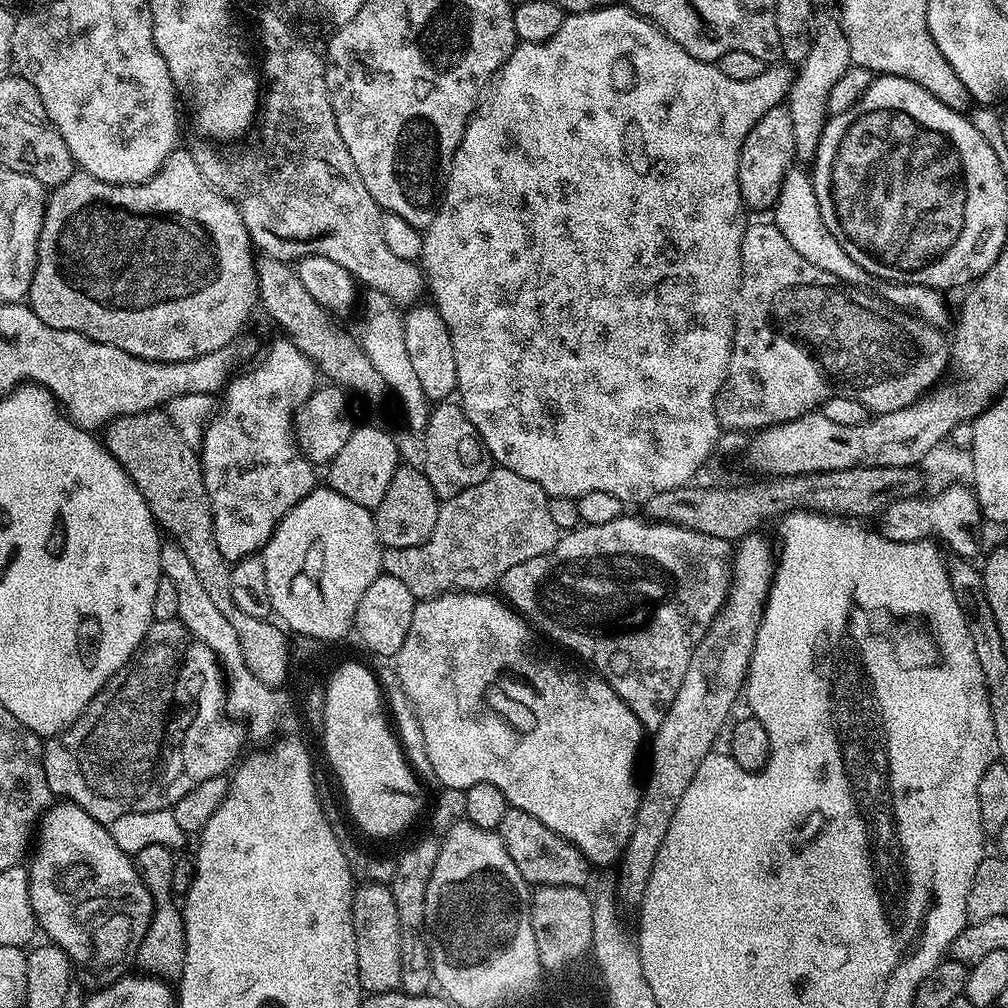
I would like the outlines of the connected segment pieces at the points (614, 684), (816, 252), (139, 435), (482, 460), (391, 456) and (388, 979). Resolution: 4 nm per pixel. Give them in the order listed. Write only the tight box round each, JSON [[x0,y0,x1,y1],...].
[[498,514,734,733],[774,167,870,290],[102,410,293,689],[424,402,494,501],[327,424,401,510],[352,883,400,993]]

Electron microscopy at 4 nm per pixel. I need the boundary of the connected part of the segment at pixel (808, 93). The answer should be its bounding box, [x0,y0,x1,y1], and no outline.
[786,11,853,162]

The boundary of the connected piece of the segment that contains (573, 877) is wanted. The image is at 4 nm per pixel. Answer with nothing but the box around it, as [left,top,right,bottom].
[498,807,590,888]

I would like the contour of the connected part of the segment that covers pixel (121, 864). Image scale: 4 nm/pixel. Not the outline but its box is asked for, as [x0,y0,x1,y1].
[27,802,152,985]

